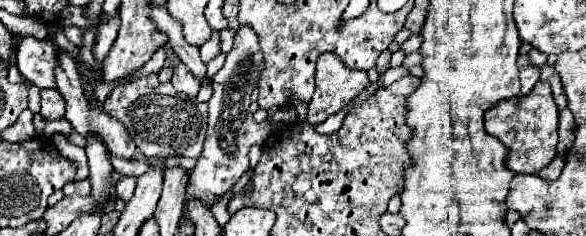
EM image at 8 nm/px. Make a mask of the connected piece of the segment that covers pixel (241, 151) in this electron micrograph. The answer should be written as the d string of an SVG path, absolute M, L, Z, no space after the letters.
M240 25L236 29L236 35L234 35L234 47L226 55L226 63L216 73L214 83L212 83L214 95L208 101L210 111L208 111L208 131L206 131L204 151L198 157L196 167L190 171L190 181L188 181L188 187L186 187L186 203L190 199L198 199L200 203L204 203L204 207L212 207L246 173L246 169L248 169L248 149L252 145L260 145L266 139L266 123L256 123L254 117L252 117L252 113L248 111L248 107L250 107L250 95L252 95L252 91L254 91L254 87L256 87L258 79L260 79L260 65L262 65L262 61L264 59L262 59L262 51L258 47L258 35L254 35L254 31L250 31L250 27Z

